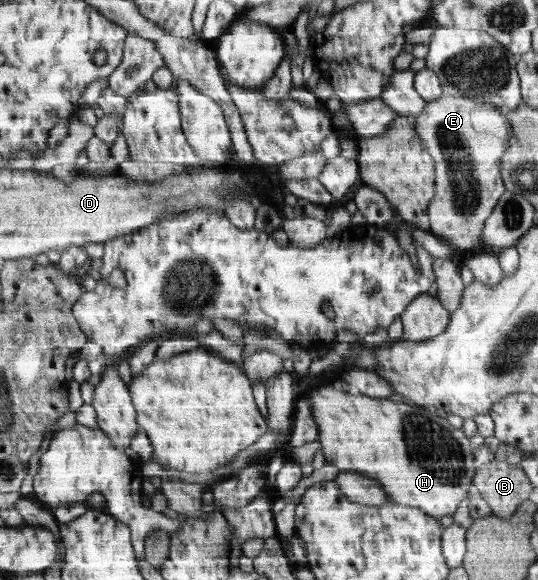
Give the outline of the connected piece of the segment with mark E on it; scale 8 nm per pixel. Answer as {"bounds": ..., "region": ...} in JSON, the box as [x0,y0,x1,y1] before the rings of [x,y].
{"bounds":[416,93,513,254],"region":[[[445,93],[439,99],[428,102],[424,112],[417,117],[416,128],[425,148],[436,163],[436,196],[429,205],[431,233],[460,254],[469,249],[479,250],[483,246],[486,221],[492,216],[493,210],[507,190],[501,174],[501,157],[509,149],[513,137],[511,120],[496,103],[490,103],[483,98]]]}

